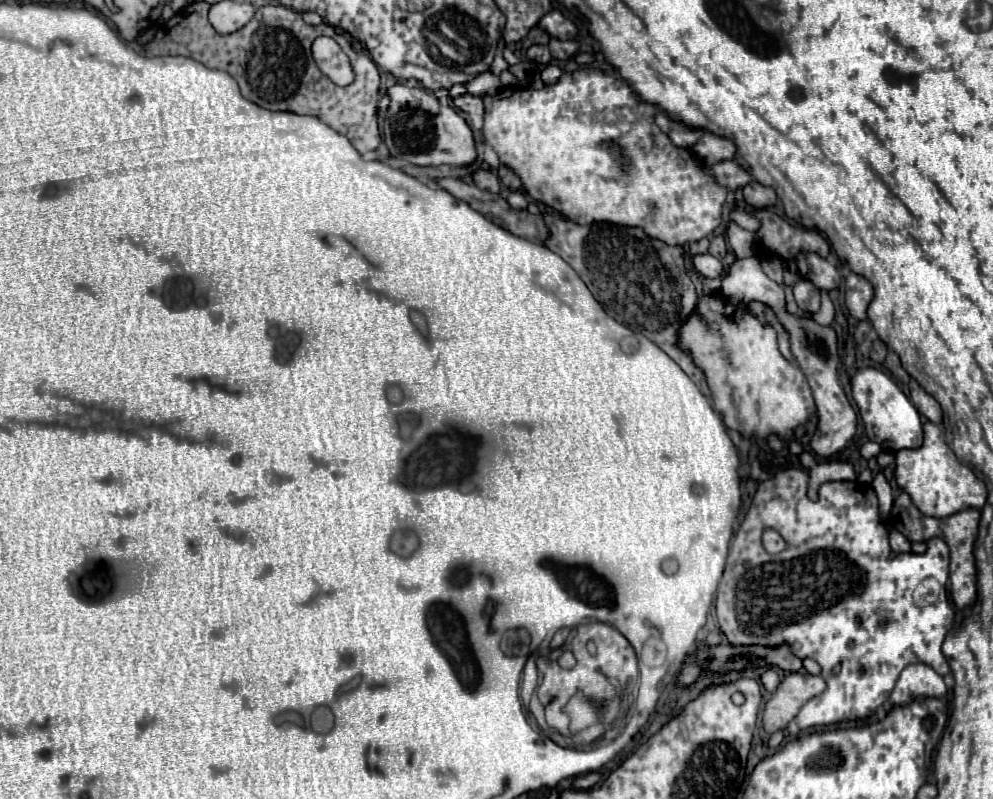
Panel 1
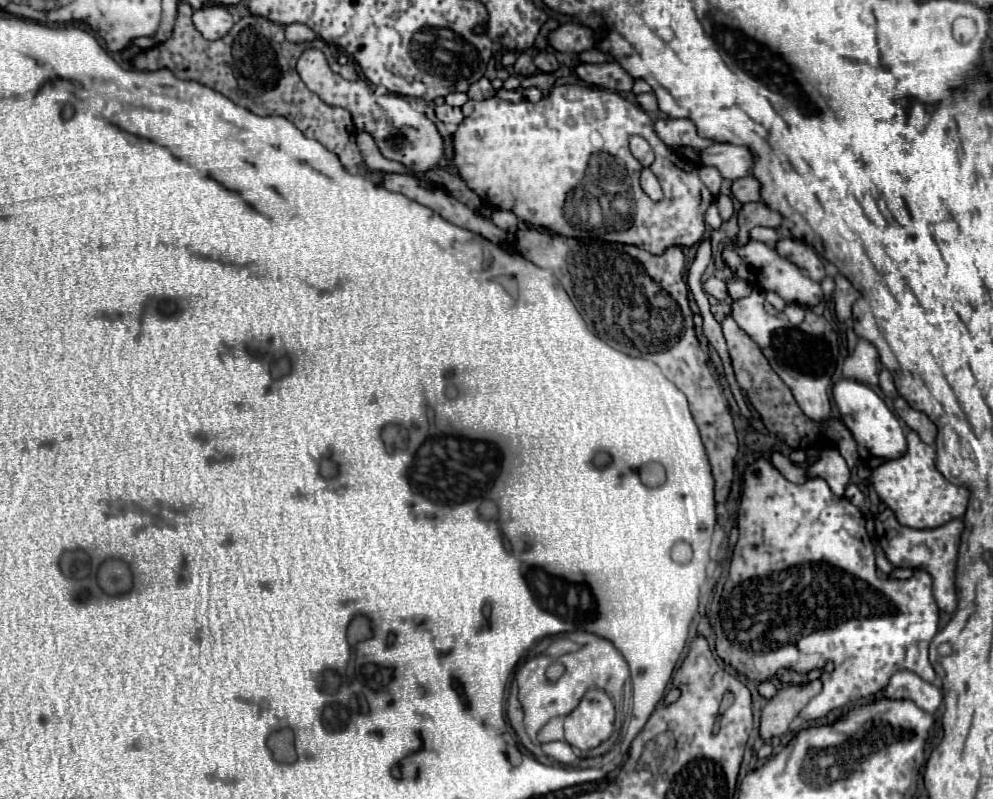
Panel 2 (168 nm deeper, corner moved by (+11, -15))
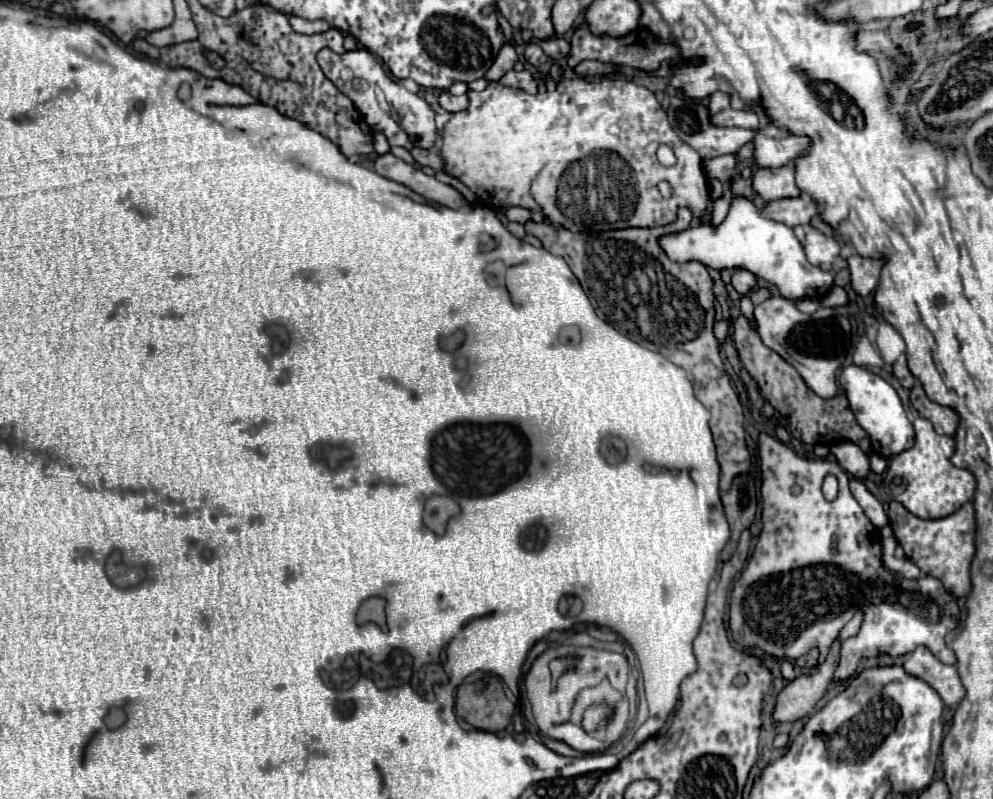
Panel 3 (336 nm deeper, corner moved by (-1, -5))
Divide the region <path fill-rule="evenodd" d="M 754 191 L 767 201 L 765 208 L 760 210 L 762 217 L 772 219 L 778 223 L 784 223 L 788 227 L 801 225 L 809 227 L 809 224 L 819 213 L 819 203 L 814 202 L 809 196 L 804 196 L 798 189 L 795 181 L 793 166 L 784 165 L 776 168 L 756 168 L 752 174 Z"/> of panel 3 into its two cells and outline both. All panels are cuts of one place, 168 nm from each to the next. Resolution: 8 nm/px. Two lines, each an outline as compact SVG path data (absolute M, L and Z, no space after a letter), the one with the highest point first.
M793 166L756 168L752 174L754 191L765 201L803 195L795 181Z
M799 195L767 201L765 208L760 212L762 217L784 223L788 227L809 227L812 218L819 213L819 207L819 203L814 202L809 196Z

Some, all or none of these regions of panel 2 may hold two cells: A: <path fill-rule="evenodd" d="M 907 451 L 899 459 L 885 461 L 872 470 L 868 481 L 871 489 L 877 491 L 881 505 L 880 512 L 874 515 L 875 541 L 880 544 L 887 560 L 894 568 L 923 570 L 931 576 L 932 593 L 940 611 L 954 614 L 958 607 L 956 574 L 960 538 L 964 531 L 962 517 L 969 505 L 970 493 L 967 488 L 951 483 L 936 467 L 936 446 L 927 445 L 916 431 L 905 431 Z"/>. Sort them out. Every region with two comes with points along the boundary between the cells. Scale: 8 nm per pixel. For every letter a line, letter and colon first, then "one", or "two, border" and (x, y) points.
A: two, border (883, 507), (887, 507), (902, 524), (913, 528), (933, 528), (953, 518), (961, 518)

